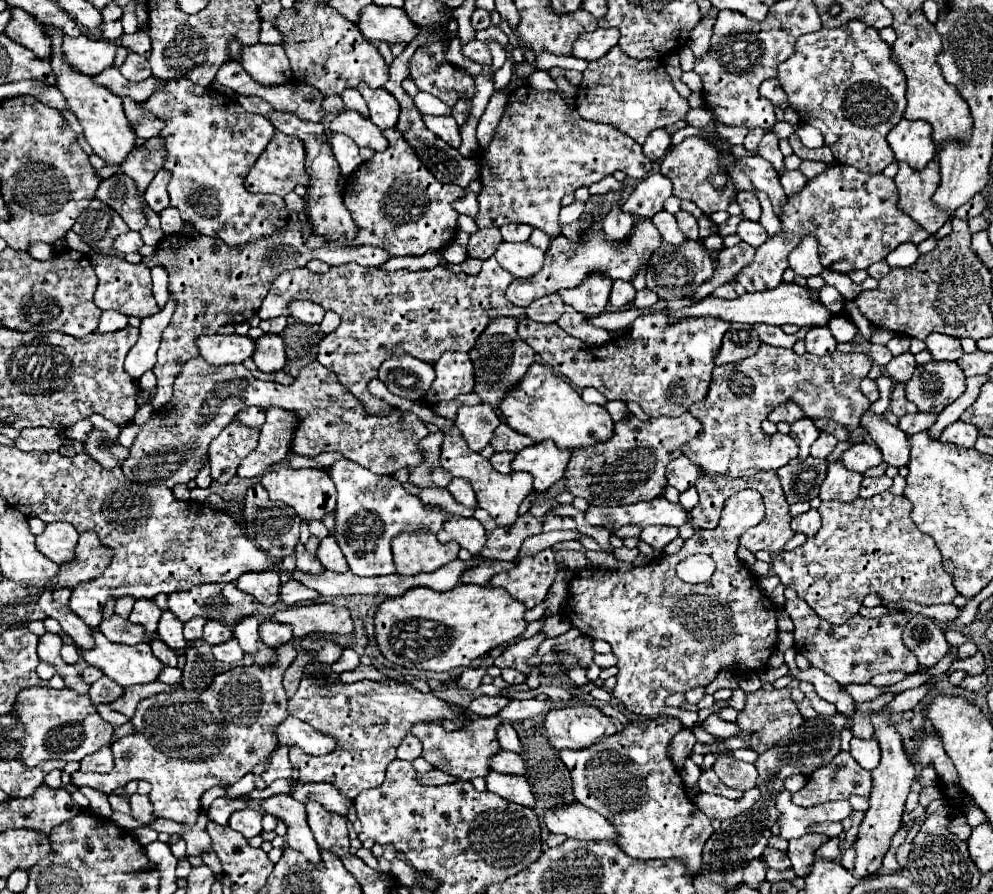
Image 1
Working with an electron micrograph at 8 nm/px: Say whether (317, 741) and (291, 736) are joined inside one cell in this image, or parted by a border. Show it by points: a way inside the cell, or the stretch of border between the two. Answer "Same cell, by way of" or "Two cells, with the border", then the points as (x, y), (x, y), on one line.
Same cell, by way of (304, 740)

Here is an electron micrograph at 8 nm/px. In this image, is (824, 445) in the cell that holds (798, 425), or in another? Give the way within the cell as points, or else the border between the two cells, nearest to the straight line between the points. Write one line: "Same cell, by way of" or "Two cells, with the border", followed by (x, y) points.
Two cells, with the border (810, 455), (811, 446), (813, 445), (813, 442), (815, 442), (815, 440), (817, 440), (817, 438), (819, 437), (820, 431)

